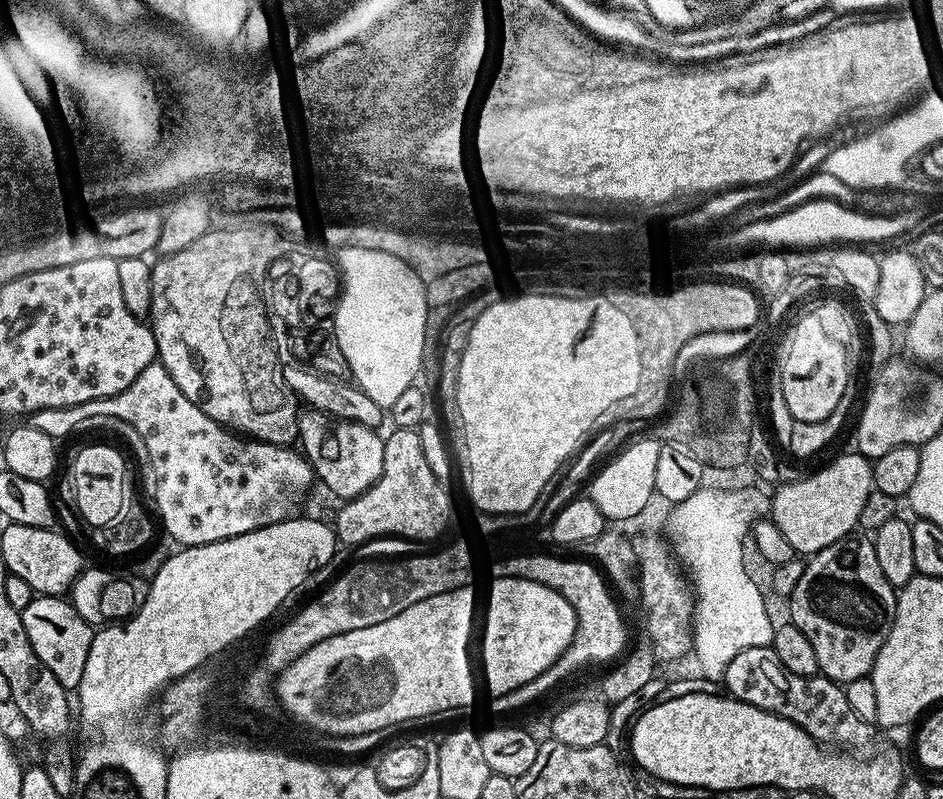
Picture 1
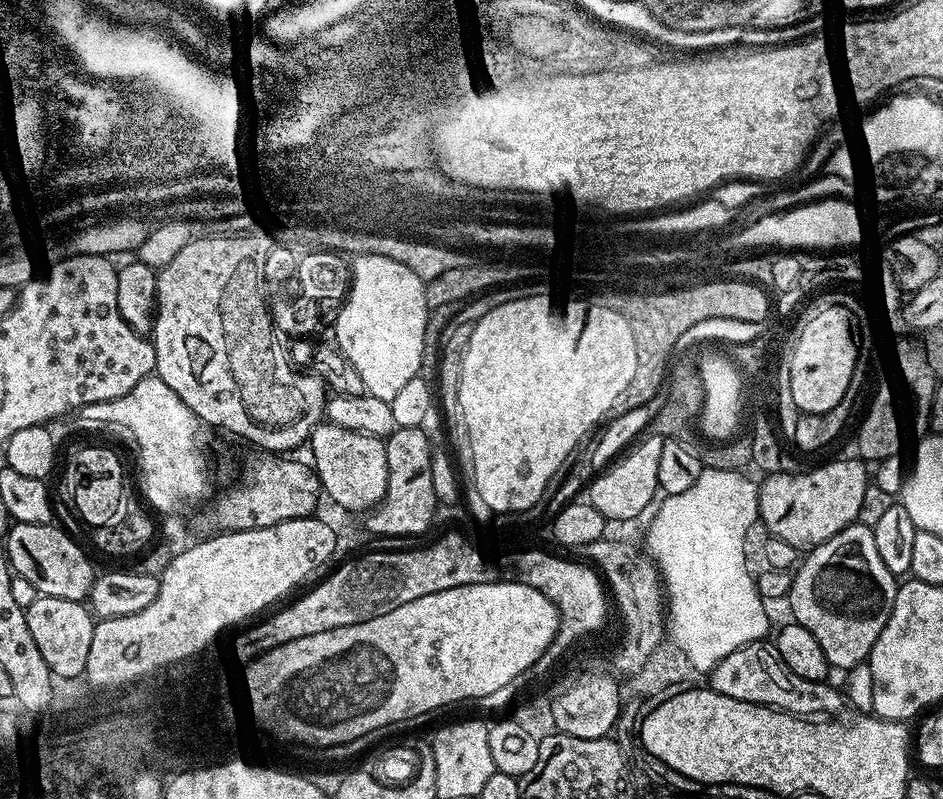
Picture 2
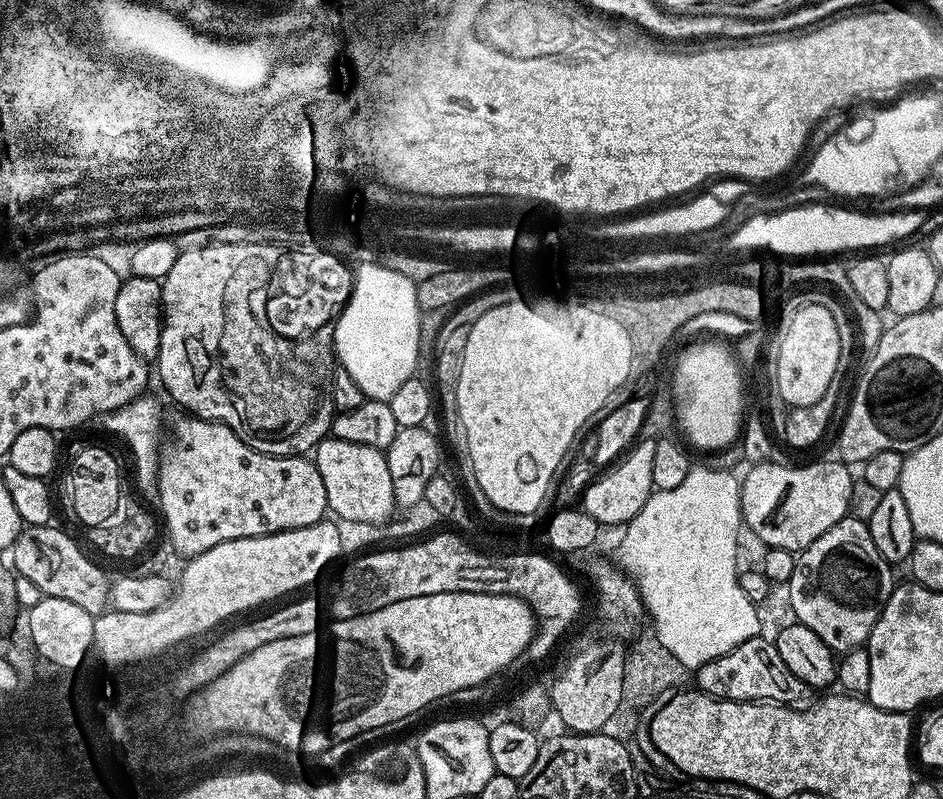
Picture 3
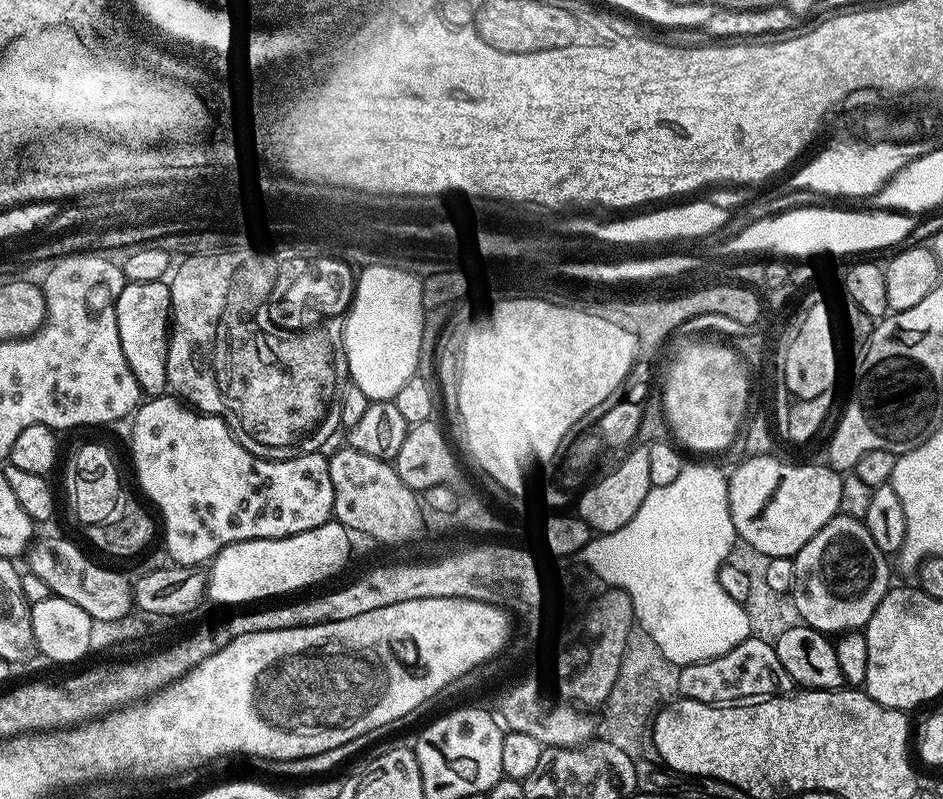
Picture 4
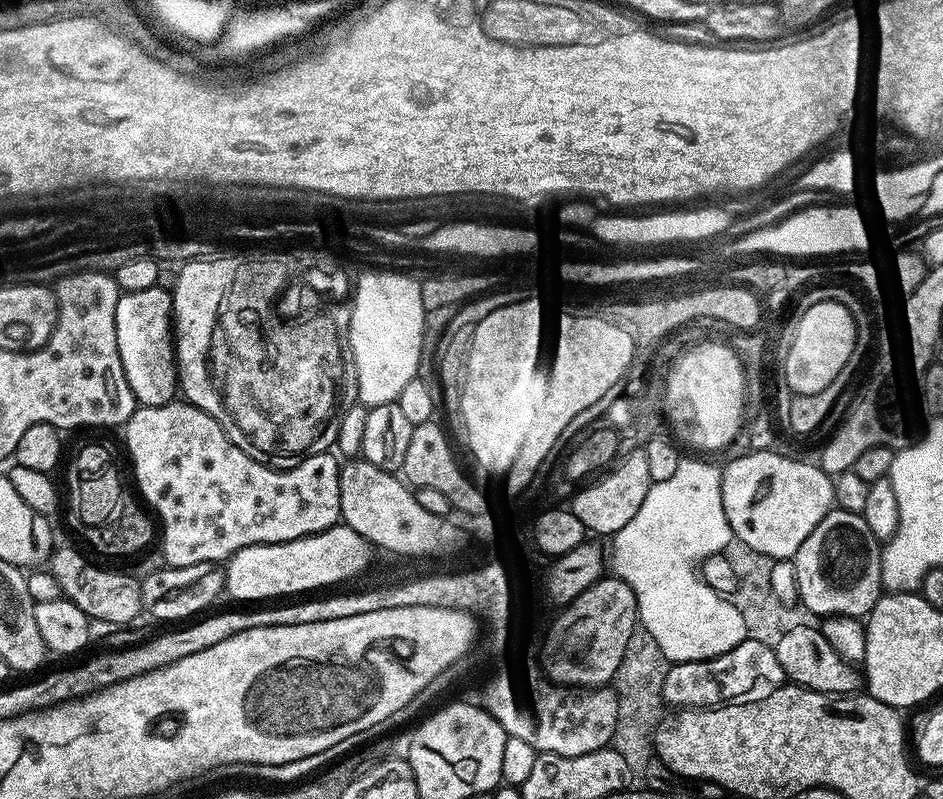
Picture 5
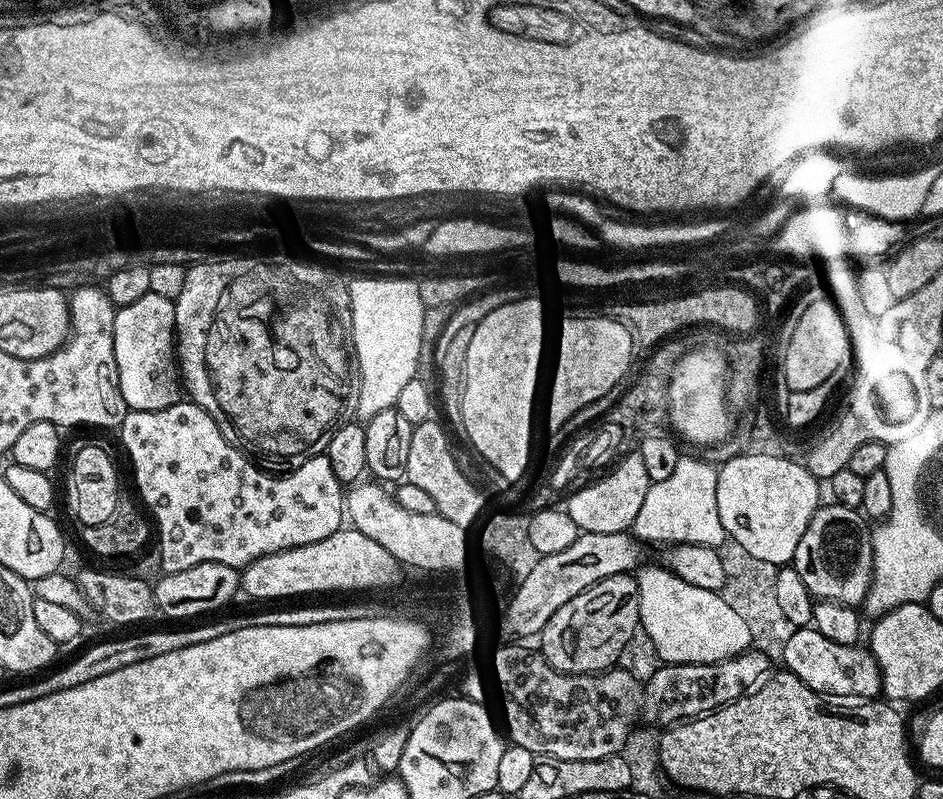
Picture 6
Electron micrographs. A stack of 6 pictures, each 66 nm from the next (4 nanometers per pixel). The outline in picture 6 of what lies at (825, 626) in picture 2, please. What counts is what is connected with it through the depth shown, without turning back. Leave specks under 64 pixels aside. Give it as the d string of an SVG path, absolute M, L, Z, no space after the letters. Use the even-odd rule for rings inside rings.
M821 503L813 514L806 534L802 534L802 542L798 542L798 550L794 550L791 567L798 570L802 582L806 582L806 590L816 600L860 606L872 585L873 529L864 525L865 517L857 509L829 503Z

